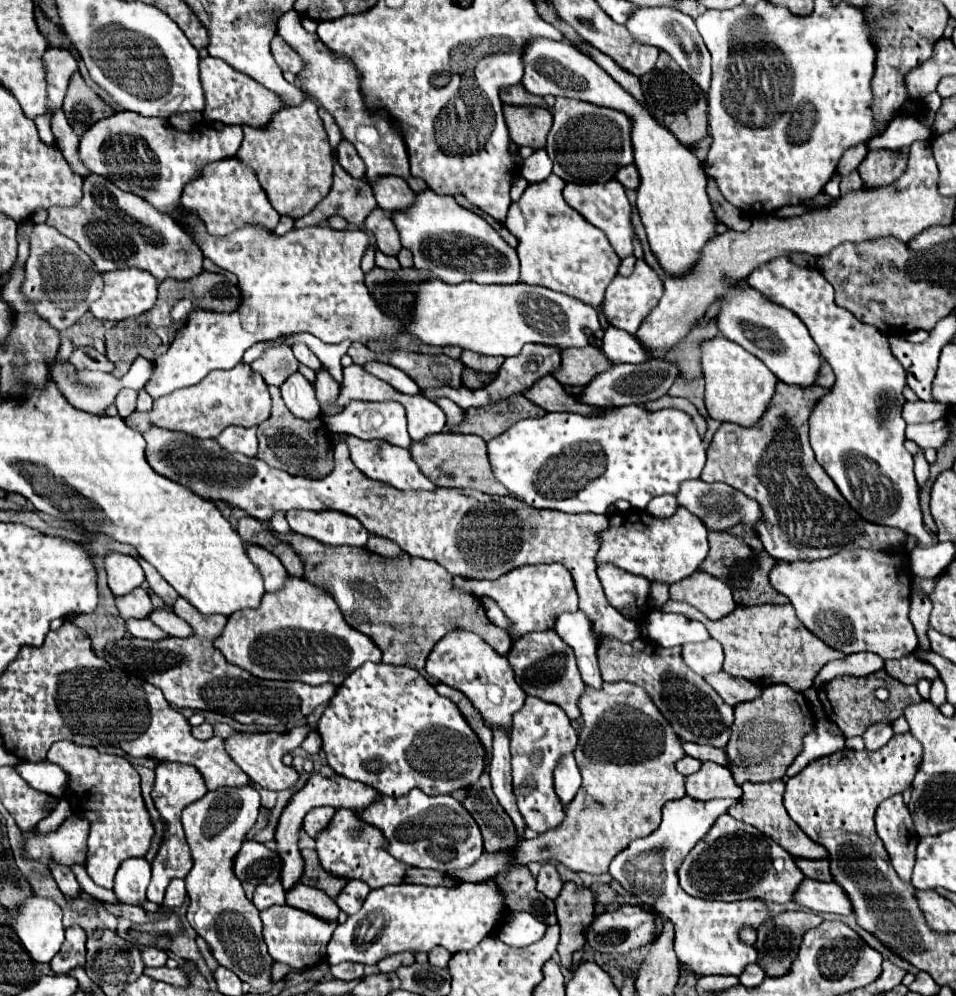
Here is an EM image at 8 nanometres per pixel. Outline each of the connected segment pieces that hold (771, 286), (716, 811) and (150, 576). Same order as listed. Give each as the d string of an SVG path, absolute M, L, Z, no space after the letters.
M773 258L747 276L749 286L759 288L773 302L793 310L809 328L811 338L821 350L821 356L835 372L833 388L813 406L809 418L809 438L817 462L825 468L845 500L869 522L893 526L907 536L915 536L921 544L931 544L931 532L925 530L923 512L919 504L919 484L913 474L913 456L905 450L905 420L901 408L905 404L903 388L907 386L907 372L893 356L889 340L875 326L857 320L849 310L839 308L833 300L833 286L821 276L817 268L801 268L789 258Z
M679 798L671 800L663 806L663 822L661 826L645 838L633 840L627 848L623 848L611 862L609 874L631 894L637 894L639 900L653 908L663 920L671 920L675 924L675 952L683 966L693 970L695 974L723 974L723 976L741 976L745 966L757 962L757 950L739 942L739 930L743 926L763 924L769 918L769 908L765 902L715 902L693 898L683 892L679 884L679 866L693 850L693 846L705 838L711 826L717 822L721 814L737 804L737 800L695 800L695 798Z
M141 558L139 564L141 564L141 568L145 570L147 582L149 582L149 586L155 590L155 594L157 594L159 598L163 598L167 604L173 604L173 602L179 598L179 594L177 594L161 576L159 576L159 572L157 572L149 562L145 562L145 560Z

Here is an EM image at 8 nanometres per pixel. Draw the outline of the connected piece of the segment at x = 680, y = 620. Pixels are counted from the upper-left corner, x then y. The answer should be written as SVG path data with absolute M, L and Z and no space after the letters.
M661 610L649 614L645 636L661 646L683 646L687 642L705 642L709 638L699 620L691 620L683 614L665 614Z

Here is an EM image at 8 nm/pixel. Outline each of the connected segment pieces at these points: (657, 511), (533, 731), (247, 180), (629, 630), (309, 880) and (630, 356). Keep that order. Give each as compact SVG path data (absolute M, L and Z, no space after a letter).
M667 494L667 496L657 496L653 498L647 508L645 508L649 514L657 516L657 518L667 518L671 516L675 510L677 510L677 502L675 502L675 496L673 494Z
M527 696L523 708L515 712L511 724L511 766L513 766L513 794L525 826L537 834L557 828L565 820L565 804L559 800L553 784L553 770L559 760L573 754L579 742L571 718L555 704L535 696Z
M227 158L227 162L215 162L215 166L207 166L207 170L203 170L203 178L189 182L183 190L181 206L187 212L199 214L209 234L215 236L225 236L245 224L263 224L265 228L275 230L281 218L281 214L269 204L267 194L259 186L255 172L239 164L237 158Z
M153 426L143 436L147 440L147 462L155 472L191 488L201 498L223 500L263 522L275 512L293 508L339 510L355 516L371 534L393 540L411 556L433 560L451 576L477 580L497 580L525 564L561 562L575 580L579 610L585 612L599 640L615 638L619 642L633 642L641 636L639 624L619 614L607 602L595 572L595 554L599 550L595 534L607 526L607 516L535 510L523 506L523 502L513 496L491 496L479 490L397 490L361 474L351 462L343 440L335 446L335 470L321 480L311 480L271 468L259 458L227 454L215 440L199 440Z
M301 850L301 856L303 856L303 862L305 862L301 882L307 884L307 886L313 886L313 888L319 888L319 890L327 892L331 898L335 898L343 890L347 880L335 878L333 874L327 874L319 866L319 858L317 858L315 850Z
M609 326L605 336L603 336L603 346L601 350L611 358L615 364L619 362L629 362L629 364L643 364L651 358L647 348L641 348L639 340L631 340L631 334L625 330Z

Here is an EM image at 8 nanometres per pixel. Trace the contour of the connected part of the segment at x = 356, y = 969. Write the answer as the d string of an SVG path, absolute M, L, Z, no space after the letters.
M341 962L337 966L333 966L333 978L337 980L361 980L363 978L363 964L355 964L355 962Z

